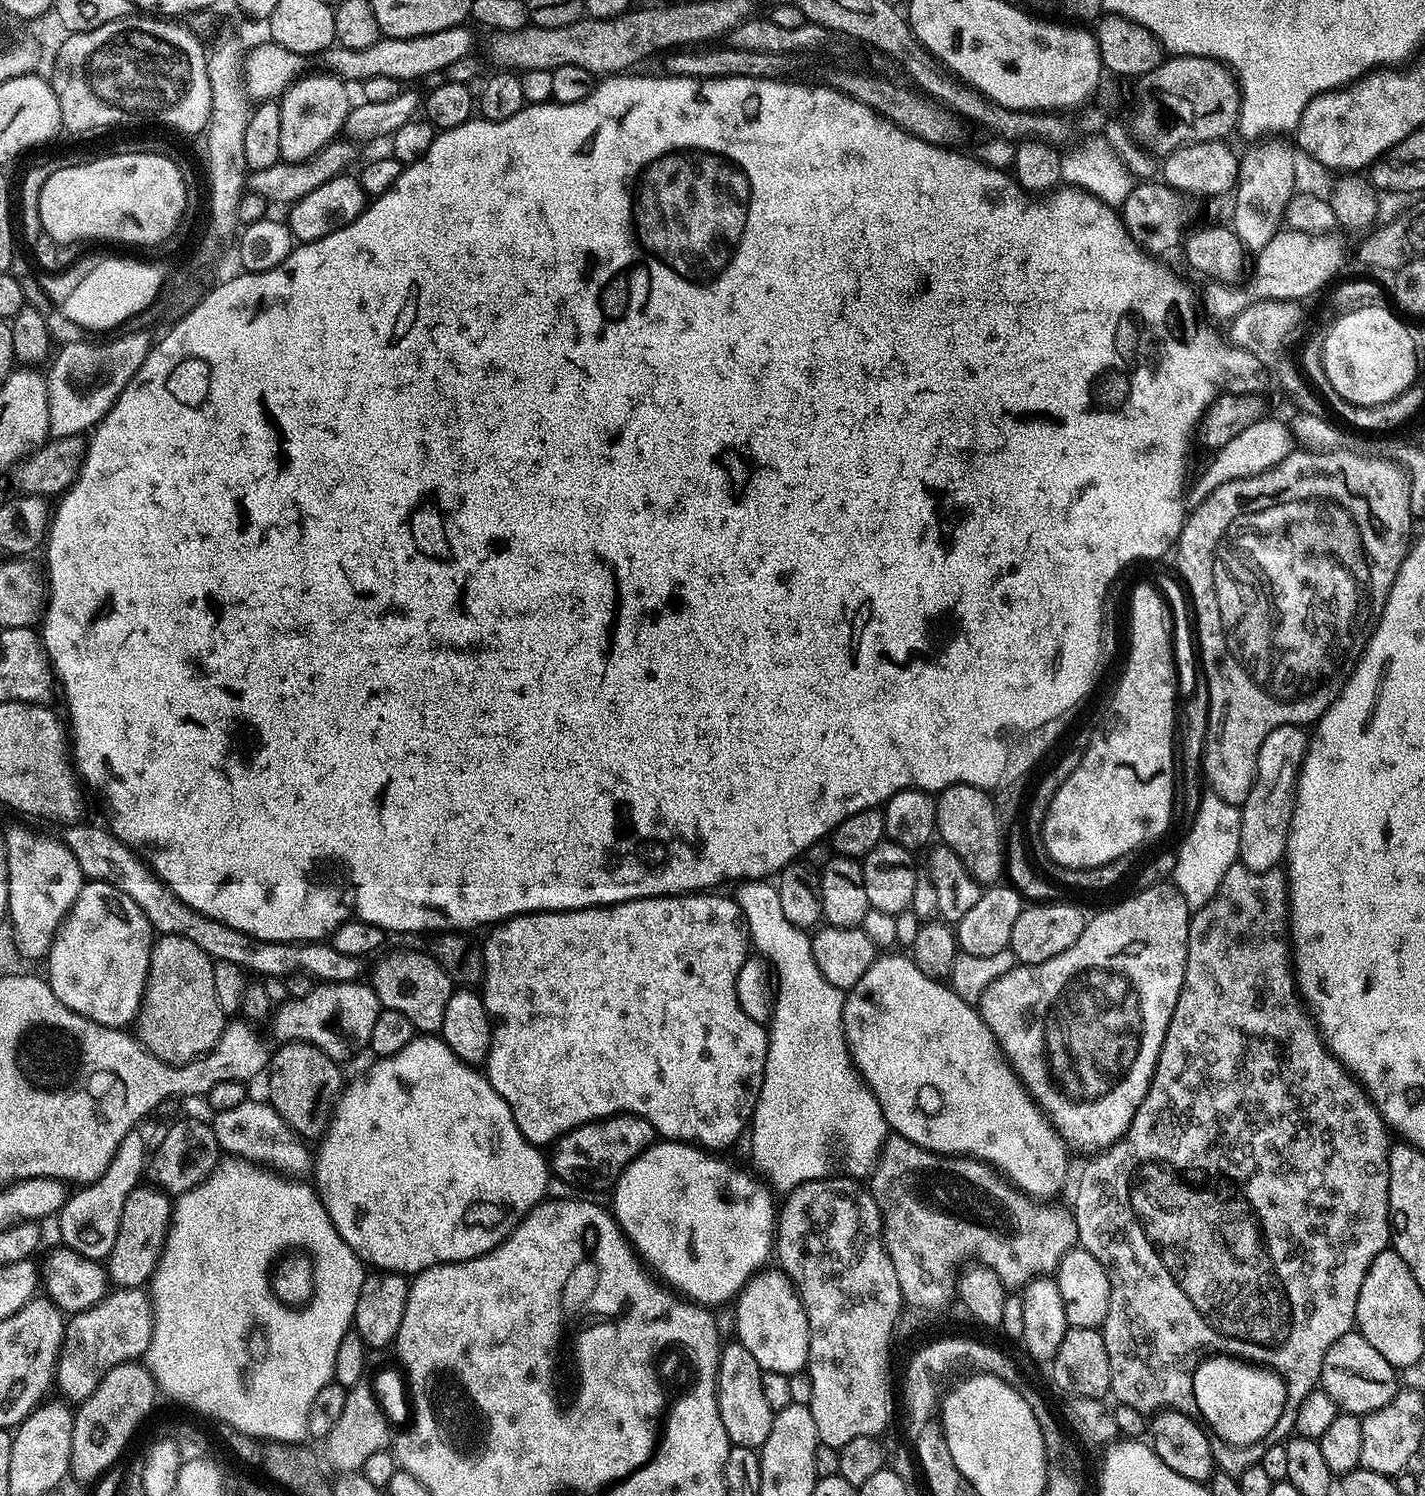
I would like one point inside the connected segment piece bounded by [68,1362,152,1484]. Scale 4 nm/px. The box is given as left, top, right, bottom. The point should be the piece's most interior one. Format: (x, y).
(100, 1425)

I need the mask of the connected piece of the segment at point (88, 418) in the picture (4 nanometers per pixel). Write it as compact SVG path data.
M128 332L105 344L68 344L51 361L48 381L48 431L53 437L78 436L96 427L112 403L126 391L130 378L146 362L150 339L144 332Z

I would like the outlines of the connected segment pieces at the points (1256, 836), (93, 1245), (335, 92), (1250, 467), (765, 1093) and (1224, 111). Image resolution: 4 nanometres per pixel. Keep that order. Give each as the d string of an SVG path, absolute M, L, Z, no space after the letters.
M1299 724L1278 726L1278 730L1270 730L1258 750L1256 763L1256 780L1252 784L1246 802L1240 808L1240 854L1239 863L1244 864L1255 872L1270 872L1276 864L1285 859L1288 850L1288 830L1292 821L1292 802L1296 790L1296 777L1300 775L1300 763L1308 749L1310 736Z
M133 1130L122 1138L114 1158L107 1170L92 1184L83 1185L64 1204L60 1212L60 1236L67 1247L73 1248L91 1260L107 1261L110 1250L114 1250L114 1238L118 1238L118 1222L122 1222L122 1206L133 1188L141 1183L140 1175L146 1172L144 1140L139 1131Z
M304 74L279 97L282 127L278 146L280 159L285 164L297 164L322 150L341 135L344 119L348 117L350 101L345 81L335 74L308 76Z
M1274 416L1264 417L1215 451L1213 455L1215 457L1199 476L1196 484L1192 485L1191 483L1189 485L1185 493L1185 503L1189 507L1196 507L1218 486L1238 478L1265 472L1277 465L1282 458L1288 457L1292 451L1295 451L1295 448L1296 441L1292 436L1291 427L1285 421L1283 423Z
M767 879L745 880L737 883L735 888L734 899L742 910L744 923L748 925L751 947L771 964L776 981L776 1009L770 1021L768 1061L760 1097L750 1121L751 1167L768 1179L767 1187L773 1193L787 1194L811 1180L825 1179L829 1175L828 1147L837 1144L844 1151L844 1160L848 1163L847 1175L852 1178L867 1177L876 1165L890 1129L878 1098L856 1071L852 1053L848 1050L848 1040L844 1037L845 993L830 986L822 970L818 970L818 962L814 962L812 937L786 918L775 883Z
M1169 55L1153 72L1147 72L1142 77L1143 83L1148 83L1156 91L1155 95L1162 102L1165 113L1169 117L1176 116L1180 124L1188 127L1193 141L1221 140L1228 138L1237 131L1240 123L1240 86L1229 65L1211 60L1208 56L1178 56Z

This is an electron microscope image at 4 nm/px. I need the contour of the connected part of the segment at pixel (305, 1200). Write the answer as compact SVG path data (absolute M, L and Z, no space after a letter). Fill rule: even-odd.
M225 1155L223 1159L216 1164L207 1177L200 1184L195 1184L190 1190L179 1193L175 1197L172 1206L172 1217L168 1221L168 1232L164 1237L164 1249L160 1254L160 1260L156 1263L156 1268L152 1271L150 1279L150 1301L152 1304L152 1337L147 1348L147 1354L150 1356L150 1363L156 1367L156 1376L164 1384L164 1388L170 1389L172 1396L180 1396L187 1398L188 1403L203 1406L204 1415L208 1417L211 1412L218 1413L218 1421L221 1425L238 1430L247 1436L256 1436L259 1440L280 1440L283 1444L294 1444L304 1442L309 1439L308 1435L308 1419L310 1418L310 1402L314 1402L315 1395L318 1390L322 1390L322 1386L333 1383L332 1375L334 1374L334 1354L337 1353L338 1342L342 1340L344 1335L353 1327L356 1319L356 1307L358 1306L358 1294L362 1290L362 1282L366 1275L366 1265L356 1252L344 1239L342 1234L338 1234L338 1230L334 1226L334 1222L330 1222L330 1214L328 1207L320 1201L320 1196L316 1192L315 1187L311 1183L303 1184L300 1178L289 1178L287 1175L281 1174L279 1171L273 1170L271 1167L261 1163L253 1163L241 1156ZM291 1252L301 1252L308 1259L308 1264L304 1264L301 1268L295 1268L292 1264L276 1264L276 1260L280 1260L283 1256L288 1256Z

